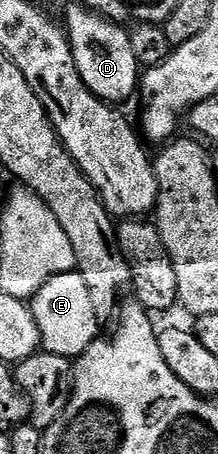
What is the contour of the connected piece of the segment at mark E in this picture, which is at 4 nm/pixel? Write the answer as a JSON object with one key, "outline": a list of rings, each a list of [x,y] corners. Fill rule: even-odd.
{"outline":[[[68,270],[47,280],[47,284],[43,284],[43,288],[33,295],[31,309],[35,324],[39,324],[41,344],[46,354],[76,360],[99,337],[99,323],[91,305],[91,295],[87,293],[87,283],[76,270]]]}

